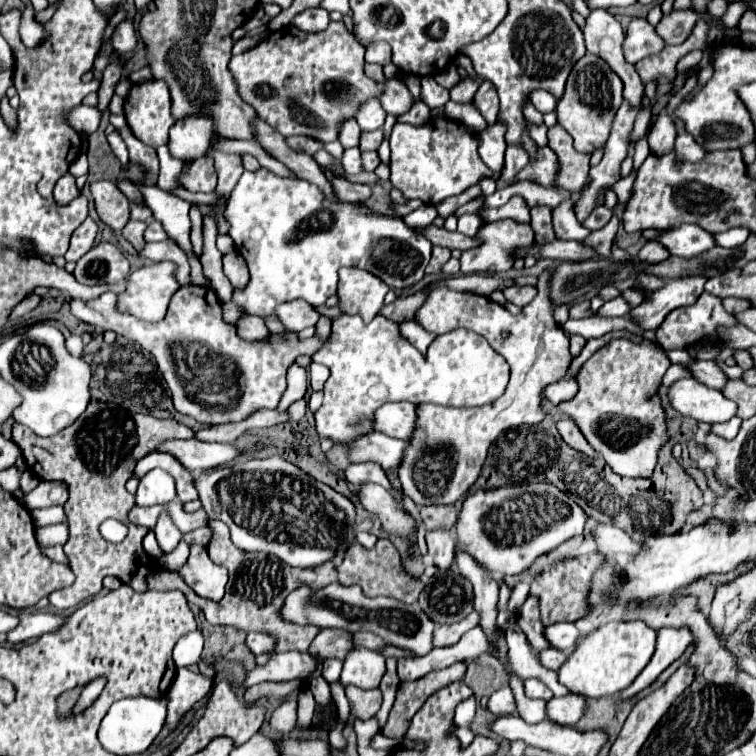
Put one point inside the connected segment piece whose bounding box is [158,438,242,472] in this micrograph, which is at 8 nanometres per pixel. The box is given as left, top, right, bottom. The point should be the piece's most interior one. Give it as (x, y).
(195, 455)

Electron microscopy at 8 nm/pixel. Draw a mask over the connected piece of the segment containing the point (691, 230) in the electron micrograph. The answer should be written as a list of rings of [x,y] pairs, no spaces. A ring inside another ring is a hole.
[[[686,224],[674,230],[666,230],[658,242],[662,242],[672,256],[682,256],[682,258],[694,258],[706,250],[716,248],[714,234],[700,230],[700,226]]]

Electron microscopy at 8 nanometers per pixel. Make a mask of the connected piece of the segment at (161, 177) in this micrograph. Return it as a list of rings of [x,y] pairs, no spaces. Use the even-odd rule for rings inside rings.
[[[166,144],[160,146],[156,152],[158,152],[159,159],[157,186],[167,192],[178,188],[176,178],[178,178],[180,172],[182,172],[182,166],[184,166],[182,160],[180,160],[180,158],[174,158],[174,156],[170,154],[170,150],[168,150]]]

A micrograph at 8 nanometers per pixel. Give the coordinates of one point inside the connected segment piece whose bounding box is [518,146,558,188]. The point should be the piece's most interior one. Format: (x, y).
(545, 171)

